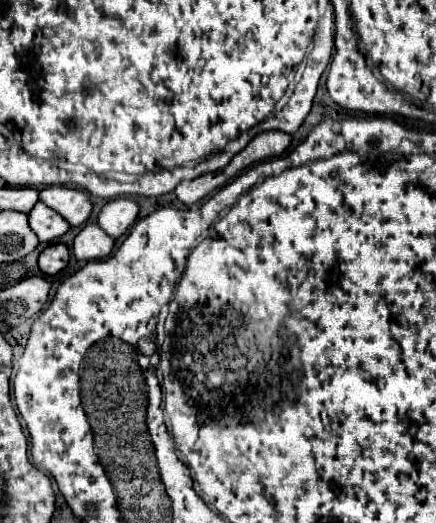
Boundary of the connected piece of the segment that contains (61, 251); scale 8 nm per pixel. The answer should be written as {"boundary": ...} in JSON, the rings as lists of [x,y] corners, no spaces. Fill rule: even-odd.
{"boundary":[[[61,242],[49,244],[39,256],[39,268],[49,276],[61,272],[67,266],[67,262],[69,262],[69,250]]]}

